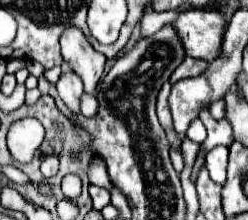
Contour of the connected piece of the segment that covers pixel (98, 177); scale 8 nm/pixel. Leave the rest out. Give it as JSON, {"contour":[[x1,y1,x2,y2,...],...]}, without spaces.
{"contour":[[94,156,94,160,90,162,88,178,90,178,90,184,102,186,106,190,112,190,112,182,108,180,108,174,106,174,106,164,104,164,104,160,100,156]]}

